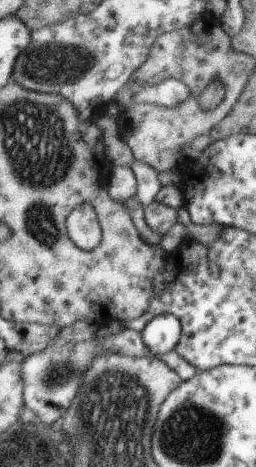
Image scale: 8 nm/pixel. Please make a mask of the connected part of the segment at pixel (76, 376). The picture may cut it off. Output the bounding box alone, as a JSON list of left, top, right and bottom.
[21,329,154,425]

